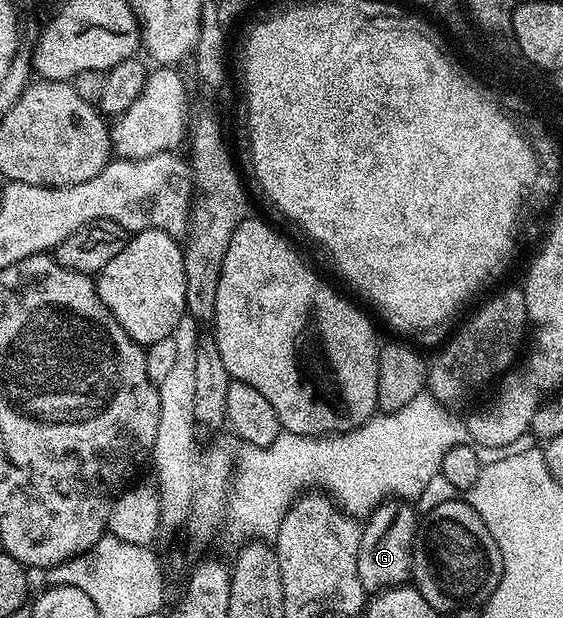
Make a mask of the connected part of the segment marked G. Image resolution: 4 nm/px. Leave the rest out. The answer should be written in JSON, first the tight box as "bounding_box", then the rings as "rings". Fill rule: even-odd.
{"bounding_box":[359,498,419,594],"rings":[[[390,498],[369,513],[369,525],[366,523],[361,529],[359,546],[359,582],[363,582],[366,593],[376,594],[385,588],[396,588],[410,579],[415,564],[411,549],[419,531],[419,516],[413,513],[413,507],[412,503]]]}

